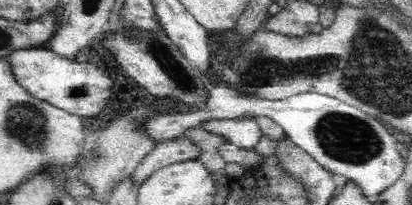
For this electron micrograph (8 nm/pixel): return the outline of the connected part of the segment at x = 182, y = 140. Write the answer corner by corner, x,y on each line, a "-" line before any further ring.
183,135
157,142
155,149
149,151
149,154
140,165
137,165
137,169
131,175
137,187
157,168
165,167
167,164
198,160
201,156
201,147

